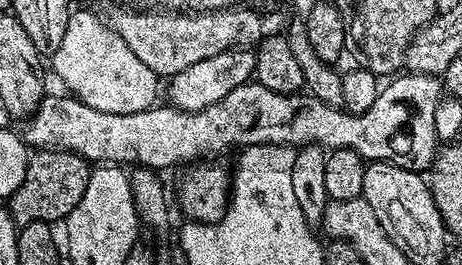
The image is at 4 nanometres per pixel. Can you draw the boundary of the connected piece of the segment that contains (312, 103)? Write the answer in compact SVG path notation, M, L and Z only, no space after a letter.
M409 71L393 76L389 85L380 90L378 99L364 113L350 113L343 108L328 106L316 97L303 92L276 93L262 86L255 79L242 87L234 87L226 99L218 99L202 111L182 111L171 104L162 103L136 114L106 114L95 110L75 95L52 97L46 95L42 103L23 122L22 140L33 150L65 149L77 153L90 163L115 163L121 167L143 167L153 171L168 169L171 165L180 165L183 161L196 163L212 153L222 153L226 149L243 150L249 145L286 145L303 147L318 145L325 150L352 149L365 162L389 161L406 171L423 174L431 170L436 160L436 108L440 105L442 81L439 76Z

